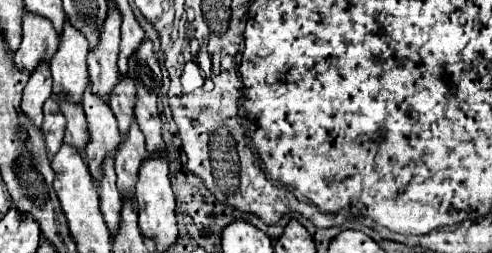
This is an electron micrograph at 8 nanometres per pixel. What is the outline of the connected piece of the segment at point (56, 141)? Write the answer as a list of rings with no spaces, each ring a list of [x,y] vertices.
[[[48,99],[44,105],[44,123],[42,123],[42,131],[44,131],[44,139],[46,139],[46,147],[48,147],[48,155],[54,157],[62,145],[62,137],[64,137],[64,127],[66,127],[66,119],[58,109],[58,103],[54,99]]]

